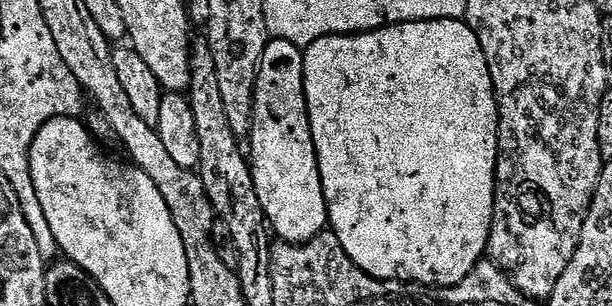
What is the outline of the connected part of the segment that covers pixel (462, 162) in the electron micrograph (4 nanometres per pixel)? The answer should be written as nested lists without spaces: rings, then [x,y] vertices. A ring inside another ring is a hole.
[[[413,20],[403,24],[389,24],[387,28],[376,28],[373,32],[355,32],[344,36],[325,36],[316,42],[312,42],[302,53],[304,58],[304,94],[306,95],[306,116],[310,119],[310,133],[312,134],[312,144],[316,157],[316,167],[320,174],[320,182],[324,190],[326,199],[326,215],[328,224],[336,234],[340,246],[352,258],[352,262],[360,270],[364,270],[372,278],[377,280],[400,280],[412,284],[425,284],[428,288],[450,288],[458,284],[468,275],[478,261],[487,255],[490,243],[490,226],[494,222],[494,186],[496,183],[496,173],[498,170],[498,125],[495,123],[494,103],[489,99],[489,85],[485,77],[485,65],[482,64],[482,56],[478,50],[477,41],[474,40],[475,34],[468,30],[463,21],[460,20]],[[472,83],[478,83],[479,93],[474,100],[474,88]]]

